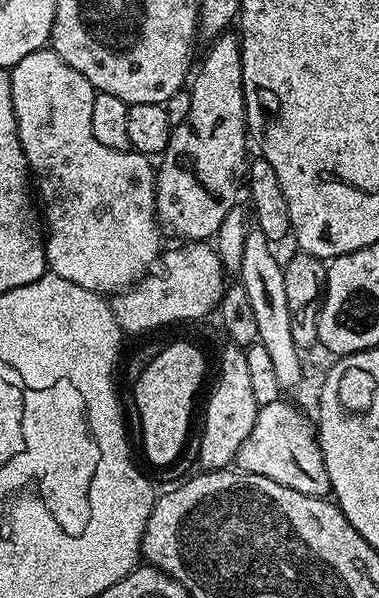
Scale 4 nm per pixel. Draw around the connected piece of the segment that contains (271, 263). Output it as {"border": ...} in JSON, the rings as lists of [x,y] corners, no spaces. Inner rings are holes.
{"border":[[[249,228],[243,243],[242,266],[239,273],[239,283],[246,289],[248,303],[255,314],[258,329],[257,341],[267,348],[275,367],[275,376],[279,379],[282,391],[289,392],[292,386],[297,386],[304,376],[301,367],[302,355],[299,353],[295,340],[291,337],[291,312],[287,308],[287,284],[285,283],[285,268],[282,259],[273,255],[274,247],[256,228]]]}

